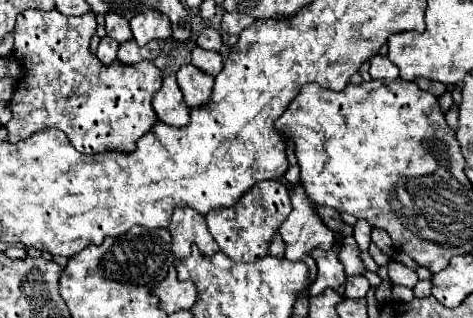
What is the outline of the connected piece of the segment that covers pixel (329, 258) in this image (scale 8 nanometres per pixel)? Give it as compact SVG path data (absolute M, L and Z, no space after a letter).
M334 247L330 251L312 251L310 255L318 263L318 275L316 275L314 283L308 289L308 295L310 297L316 297L324 289L328 289L328 287L332 287L340 295L344 295L346 273L344 273L342 263L338 261L338 249Z

